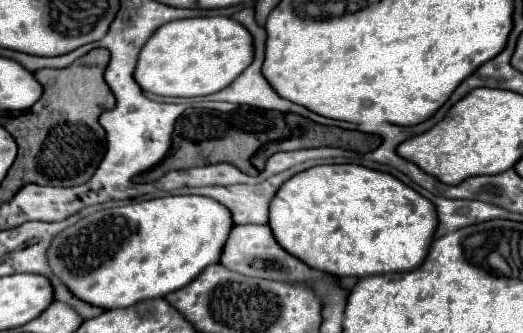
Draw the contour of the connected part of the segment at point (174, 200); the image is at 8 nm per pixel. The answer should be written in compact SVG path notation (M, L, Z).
M168 195L142 203L129 203L124 207L102 209L80 219L52 239L46 257L52 273L80 301L102 309L130 307L138 301L158 299L178 291L198 277L198 273L210 263L218 263L226 231L230 231L232 225L234 223L230 221L230 215L226 215L226 207L218 207L212 199L198 195Z

